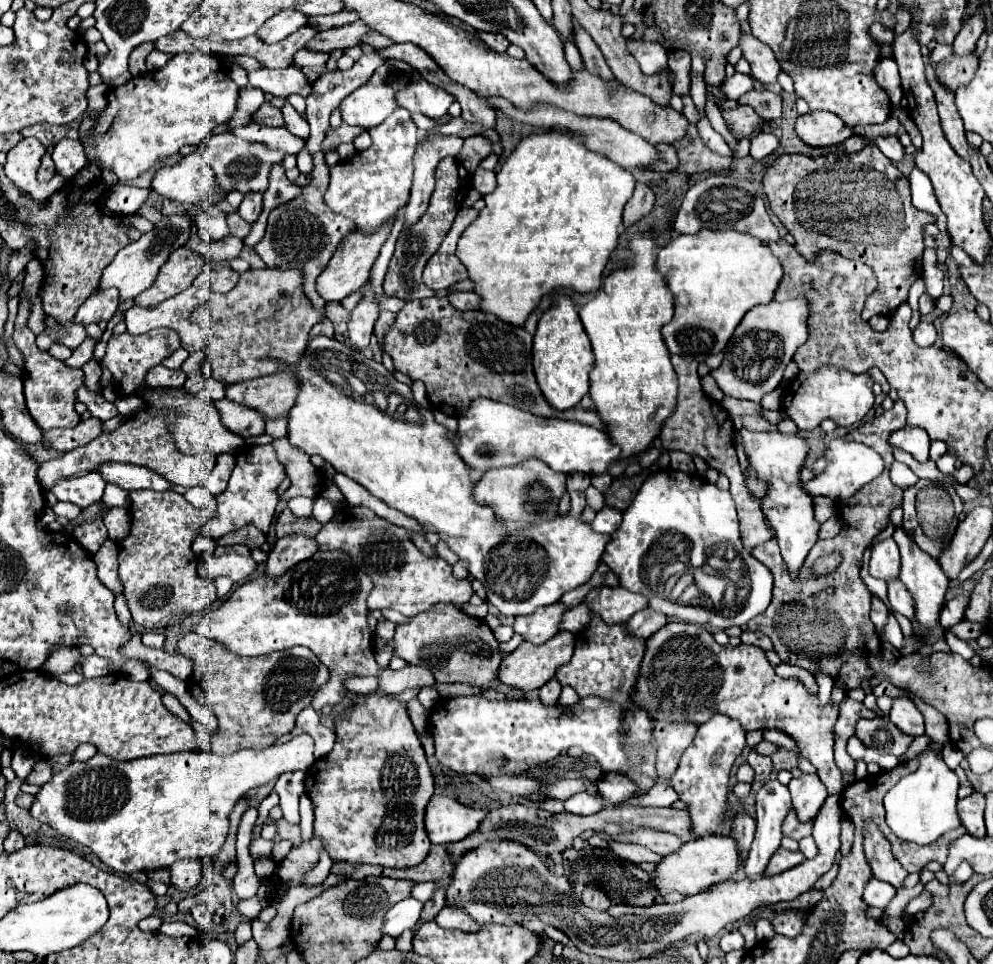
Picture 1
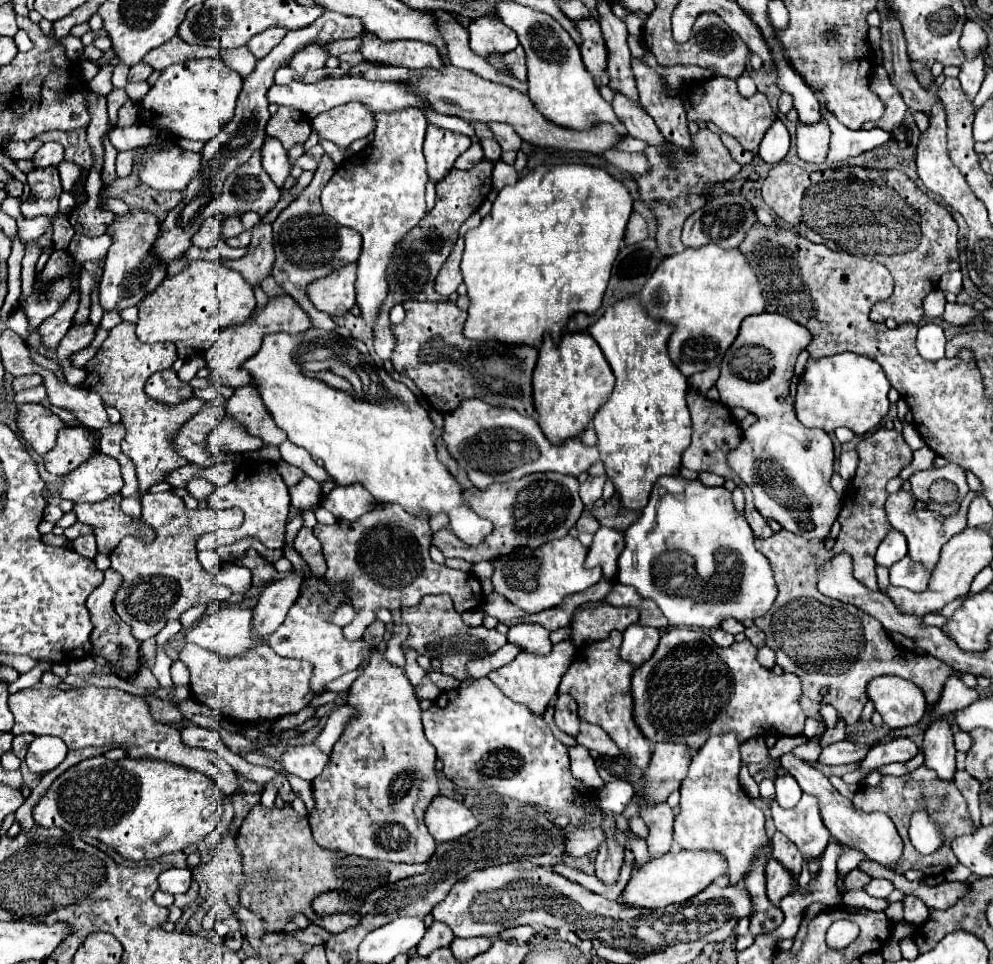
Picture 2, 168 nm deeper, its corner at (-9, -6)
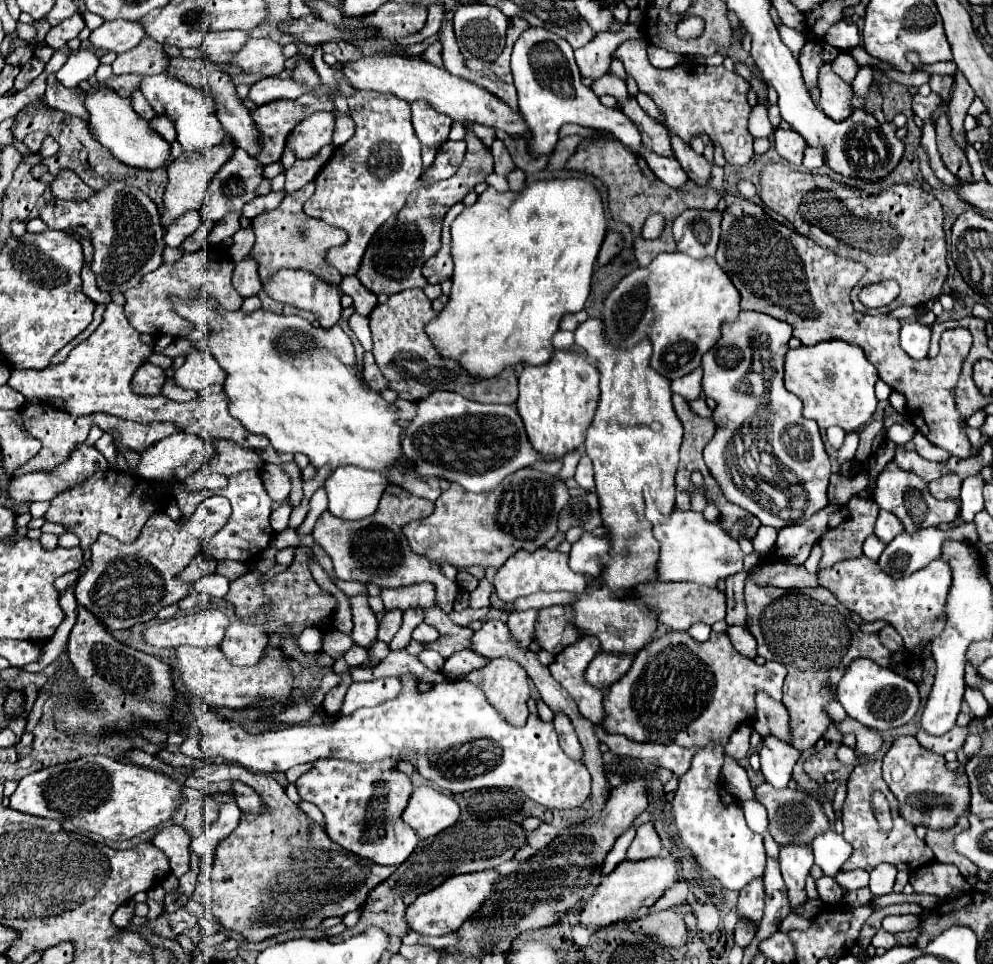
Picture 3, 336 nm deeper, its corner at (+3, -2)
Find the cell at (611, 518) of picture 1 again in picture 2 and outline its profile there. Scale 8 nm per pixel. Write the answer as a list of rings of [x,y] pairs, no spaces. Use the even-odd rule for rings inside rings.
[[[600,527],[590,545],[590,551],[586,557],[586,567],[600,565],[604,575],[608,579],[612,579],[616,575],[616,561],[618,561],[618,555],[622,553],[622,549],[624,549],[624,533],[612,531],[612,527]]]

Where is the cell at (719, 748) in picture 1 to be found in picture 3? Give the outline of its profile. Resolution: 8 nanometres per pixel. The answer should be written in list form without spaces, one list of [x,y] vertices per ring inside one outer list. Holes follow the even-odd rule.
[[[706,745],[694,755],[690,771],[678,777],[680,785],[672,799],[672,815],[682,843],[692,851],[696,863],[726,889],[740,891],[748,881],[764,877],[766,851],[762,835],[750,831],[740,803],[722,787],[722,753],[720,745]]]

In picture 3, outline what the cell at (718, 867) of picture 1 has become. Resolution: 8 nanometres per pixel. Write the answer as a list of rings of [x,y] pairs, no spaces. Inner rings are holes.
[[[652,857],[646,861],[622,861],[604,881],[594,889],[592,897],[584,901],[582,913],[580,913],[580,923],[586,927],[602,929],[606,925],[612,925],[616,921],[622,921],[640,907],[648,909],[652,907],[658,897],[664,893],[666,887],[674,885],[682,873],[682,863],[676,857]]]

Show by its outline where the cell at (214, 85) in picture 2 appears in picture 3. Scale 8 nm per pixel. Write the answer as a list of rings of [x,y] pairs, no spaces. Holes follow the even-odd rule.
[[[166,71],[160,73],[160,75],[144,77],[142,85],[140,85],[140,91],[158,115],[166,115],[166,117],[174,119],[174,123],[176,123],[176,141],[182,145],[184,153],[208,155],[208,151],[212,151],[212,147],[220,147],[220,145],[226,143],[226,131],[216,117],[214,99],[210,95],[204,95],[200,89],[190,87],[190,85],[178,81],[178,79],[168,77]]]

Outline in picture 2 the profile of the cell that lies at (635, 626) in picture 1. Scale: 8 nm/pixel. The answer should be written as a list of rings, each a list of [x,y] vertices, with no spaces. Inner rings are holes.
[[[630,625],[624,631],[624,641],[620,647],[620,657],[630,661],[632,665],[642,665],[644,661],[648,661],[654,653],[654,649],[658,647],[660,641],[660,633],[658,629],[652,627],[644,627],[644,625]]]

